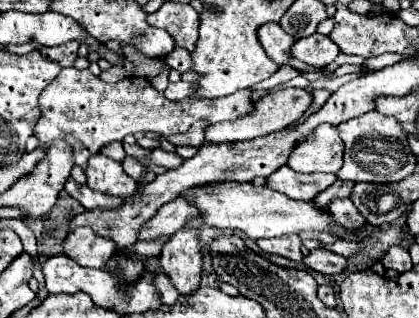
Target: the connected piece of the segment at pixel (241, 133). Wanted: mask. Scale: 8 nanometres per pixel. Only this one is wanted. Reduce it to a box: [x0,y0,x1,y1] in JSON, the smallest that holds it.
[204,89,312,143]

